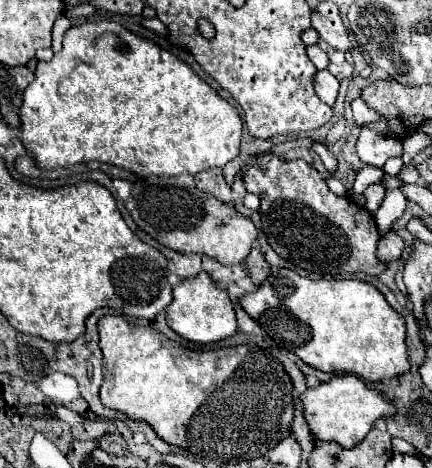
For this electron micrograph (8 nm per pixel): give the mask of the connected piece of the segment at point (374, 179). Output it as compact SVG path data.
M365 166L357 172L357 178L355 178L355 184L353 184L353 192L355 194L363 194L363 190L371 184L379 184L383 180L383 170L379 168L373 168L373 166Z

